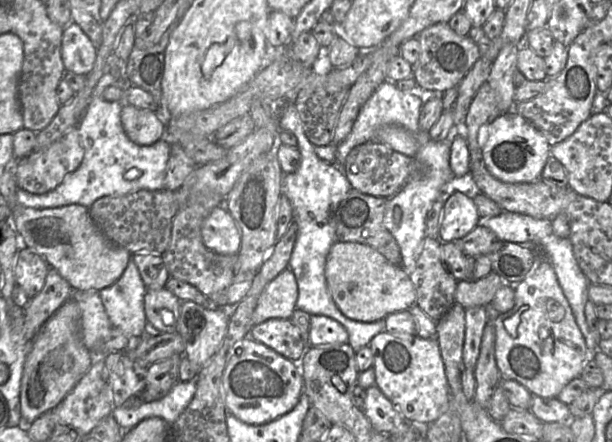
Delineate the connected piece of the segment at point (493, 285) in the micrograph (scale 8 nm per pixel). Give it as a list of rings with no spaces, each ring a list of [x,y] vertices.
[[[494,271],[478,280],[458,281],[455,303],[462,305],[465,309],[487,306],[503,284],[505,283],[502,278]]]

